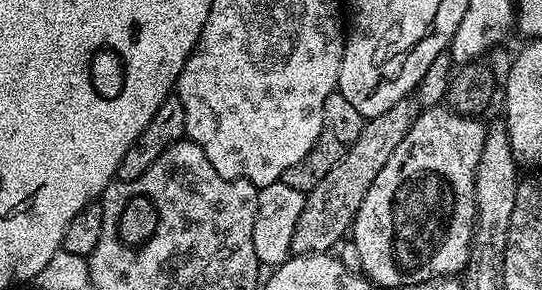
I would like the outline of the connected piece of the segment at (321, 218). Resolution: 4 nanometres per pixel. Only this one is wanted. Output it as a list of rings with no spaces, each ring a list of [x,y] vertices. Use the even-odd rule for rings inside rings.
[[[413,97],[401,98],[388,112],[380,112],[380,116],[363,121],[360,136],[356,136],[356,144],[344,152],[340,164],[316,184],[306,194],[304,212],[300,212],[300,220],[296,224],[296,232],[292,234],[291,255],[324,254],[333,251],[351,233],[354,217],[358,214],[360,204],[364,204],[364,196],[368,196],[368,188],[372,188],[372,180],[380,176],[380,168],[388,164],[388,156],[396,152],[396,144],[408,136],[408,128],[417,120],[420,107]]]

